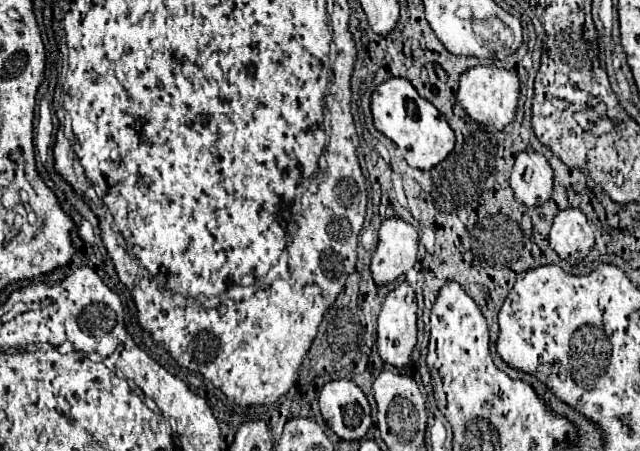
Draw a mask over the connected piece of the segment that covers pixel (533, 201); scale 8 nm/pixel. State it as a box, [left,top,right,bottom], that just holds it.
[510,151,552,207]

